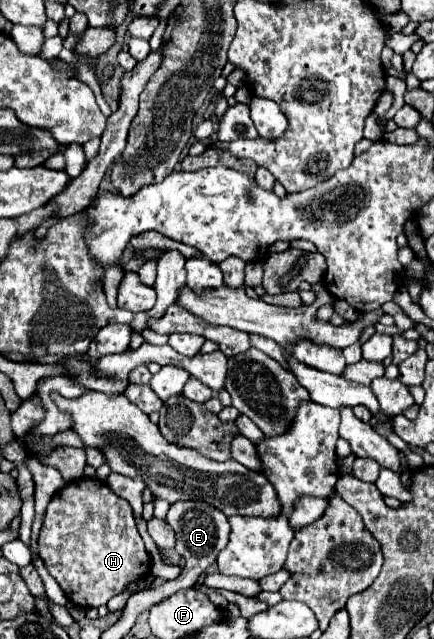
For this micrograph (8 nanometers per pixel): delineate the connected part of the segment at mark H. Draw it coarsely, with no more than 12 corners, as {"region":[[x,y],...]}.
{"region":[[105,482],[53,496],[39,556],[77,608],[151,572]]}

